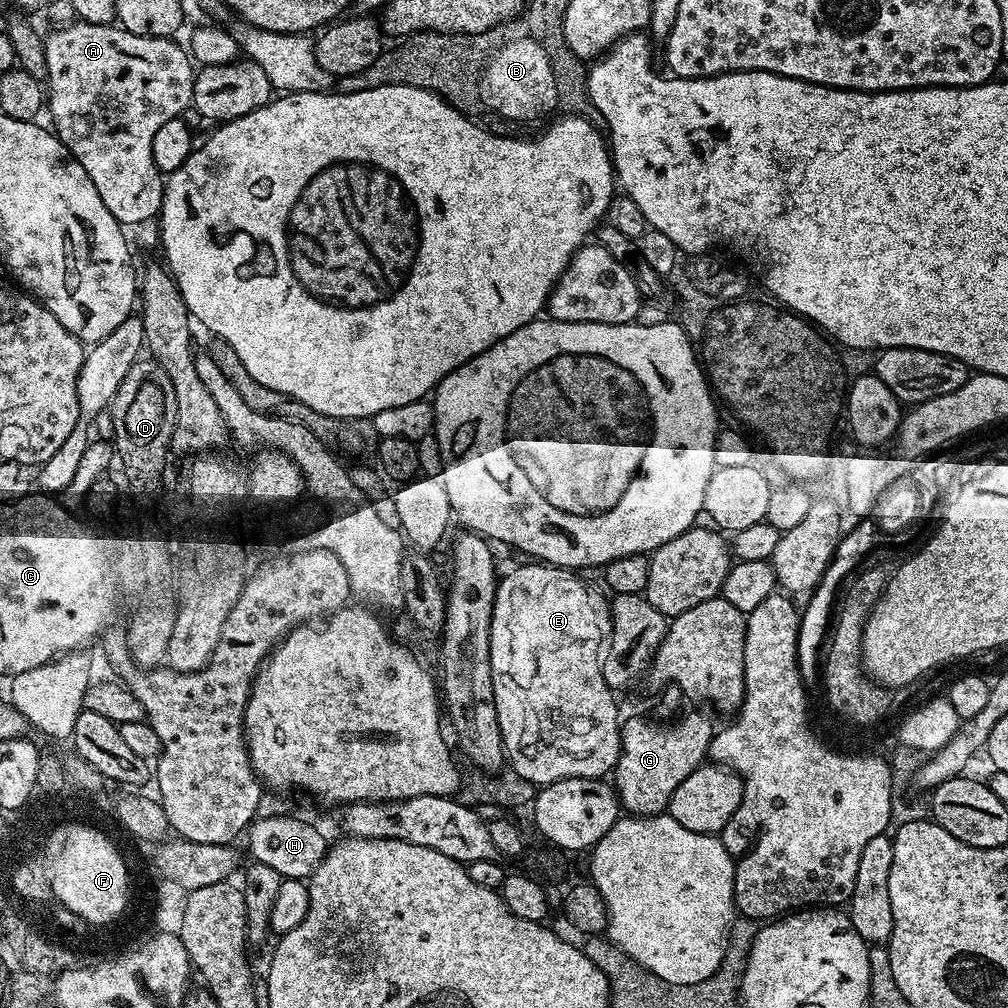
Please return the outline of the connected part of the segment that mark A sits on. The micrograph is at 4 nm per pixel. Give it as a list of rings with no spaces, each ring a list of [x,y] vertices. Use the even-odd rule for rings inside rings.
[[[73,22],[52,30],[49,36],[45,35],[43,37],[44,49],[46,50],[46,70],[48,71],[48,79],[46,81],[46,112],[52,115],[51,127],[54,129],[55,134],[59,140],[66,146],[66,150],[73,156],[78,163],[82,166],[82,170],[86,170],[86,174],[90,174],[90,182],[94,182],[94,190],[98,190],[98,198],[102,198],[102,203],[106,205],[106,210],[110,210],[110,214],[114,214],[116,221],[121,224],[121,226],[137,226],[139,224],[147,224],[149,221],[155,221],[160,215],[160,207],[164,201],[164,186],[166,183],[165,177],[158,170],[158,166],[154,166],[154,134],[158,129],[165,124],[165,122],[170,122],[177,118],[183,117],[185,115],[184,111],[189,111],[192,102],[192,81],[194,79],[194,61],[191,55],[182,47],[179,48],[175,43],[175,39],[169,38],[167,36],[143,36],[142,34],[130,34],[125,28],[117,26],[115,23],[110,24],[85,24],[83,22]]]

